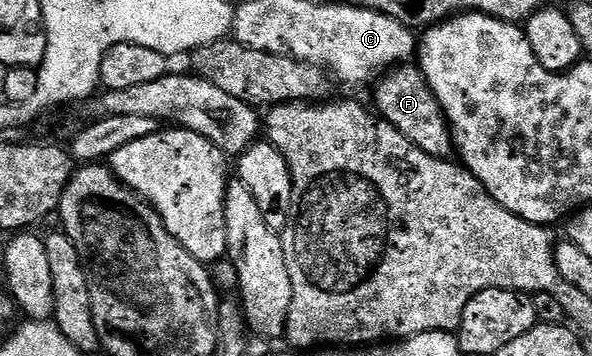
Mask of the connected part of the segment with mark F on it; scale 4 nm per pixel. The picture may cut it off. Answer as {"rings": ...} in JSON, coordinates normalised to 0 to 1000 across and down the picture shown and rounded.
{"rings":[[[660,188],[637,228],[637,236],[639,250],[632,258],[632,281],[639,289],[635,315],[644,334],[669,354],[669,365],[676,365],[676,376],[682,376],[689,399],[696,399],[709,421],[721,427],[725,438],[750,449],[769,435],[767,374],[760,368],[760,348],[753,340],[753,312],[747,306],[720,216],[713,211],[711,188]]]}

